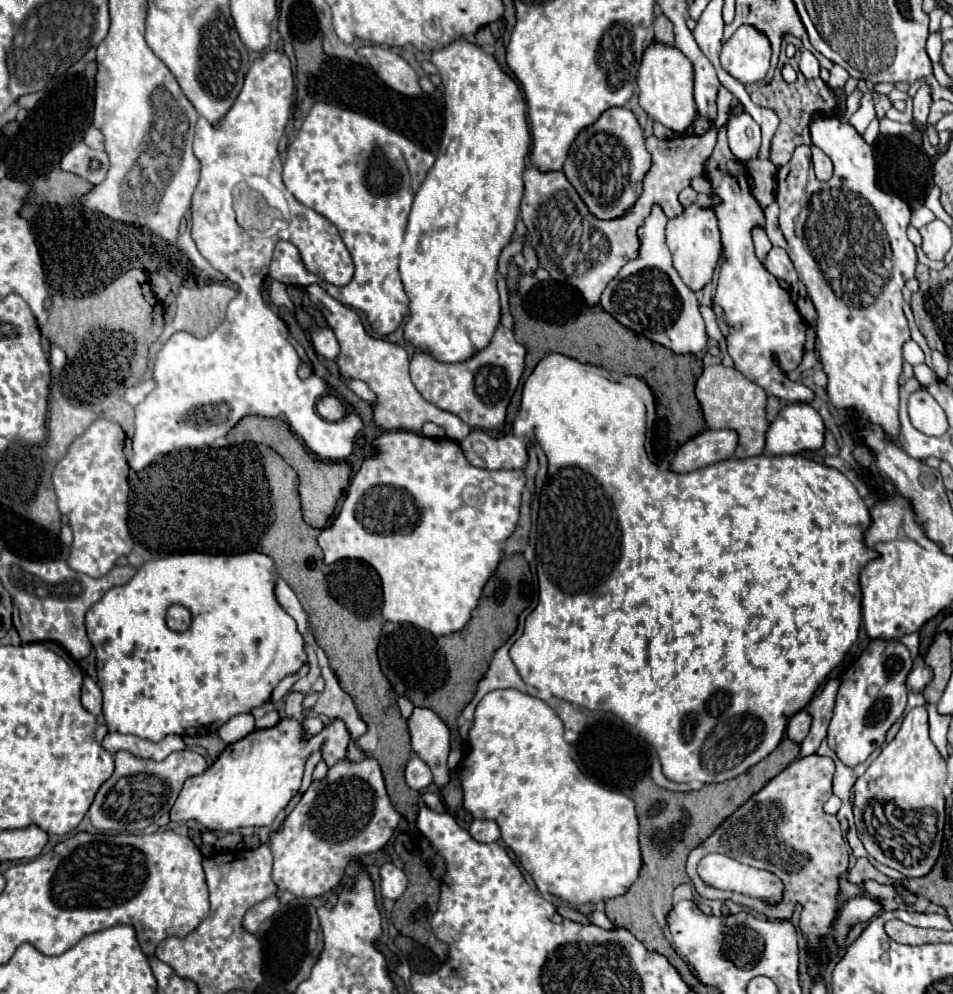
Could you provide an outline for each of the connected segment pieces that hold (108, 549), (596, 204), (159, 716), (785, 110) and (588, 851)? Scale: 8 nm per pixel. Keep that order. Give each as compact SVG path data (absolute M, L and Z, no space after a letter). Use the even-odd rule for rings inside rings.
M97 419L81 437L73 441L67 455L53 471L57 505L61 515L71 523L75 537L67 563L73 571L89 577L107 575L115 567L115 561L129 555L133 549L133 539L127 527L129 465L123 455L123 441L125 433L117 423Z
M627 107L607 109L597 123L583 129L573 141L563 173L597 219L619 219L641 195L641 183L651 167L643 129Z
M251 551L251 553L243 553L243 555L203 555L203 553L185 553L185 555L169 555L157 561L149 561L145 565L141 565L137 569L137 575L119 587L113 587L111 591L105 593L105 597L95 603L85 619L87 625L87 635L95 647L95 655L97 655L97 679L99 679L99 687L103 691L103 717L105 723L109 727L109 731L119 731L119 733L131 733L137 737L143 737L147 741L161 741L167 735L205 735L205 733L217 733L221 725L225 725L231 717L241 715L241 713L249 713L255 707L265 705L271 699L271 691L275 689L275 685L287 677L293 675L295 671L301 669L301 665L307 661L305 655L305 647L303 647L303 637L295 627L293 617L289 617L283 607L277 603L275 593L275 575L273 575L273 561L259 553L259 551ZM179 603L183 607L187 607L193 615L193 623L187 631L177 633L167 629L165 625L165 613L167 609Z
M781 71L775 73L773 81L769 85L763 85L759 87L755 93L751 93L751 99L753 103L757 103L759 107L771 107L777 117L781 119L781 125L773 137L773 143L771 143L771 161L777 163L777 165L785 165L791 155L793 155L793 149L797 145L808 145L812 152L812 163L814 166L814 172L819 181L827 181L833 174L833 164L829 157L823 153L819 148L815 148L811 141L811 135L809 135L809 123L815 115L823 115L823 117L833 117L835 115L835 109L837 109L837 99L835 99L835 93L831 91L831 87L821 79L805 79L805 77L799 77L793 85L787 83L783 77L781 77Z
M517 689L491 691L489 695L485 695L481 699L481 703L475 711L475 721L469 731L469 747L471 749L461 765L461 785L463 785L463 793L465 793L463 805L475 819L493 819L499 825L505 845L519 857L519 863L533 877L533 881L541 893L551 893L569 905L595 905L599 901L613 899L613 897L625 895L629 891L629 887L637 881L639 871L641 871L641 851L639 851L639 839L637 839L639 823L637 823L637 815L635 815L635 805L627 795L609 791L609 789L593 783L579 771L577 763L569 755L569 743L563 739L563 723L545 701L535 699Z

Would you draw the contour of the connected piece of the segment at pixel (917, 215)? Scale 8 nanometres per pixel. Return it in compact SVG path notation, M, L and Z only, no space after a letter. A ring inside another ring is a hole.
M919 207L919 209L915 209L913 215L911 215L911 225L917 227L917 229L921 229L923 225L931 223L933 219L935 219L935 215L933 215L927 207Z

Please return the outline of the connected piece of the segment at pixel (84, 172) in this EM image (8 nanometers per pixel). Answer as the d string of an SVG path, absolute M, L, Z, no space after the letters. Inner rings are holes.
M85 143L73 145L63 157L61 157L61 169L71 171L89 183L97 185L105 179L107 169L109 169L109 159L105 151L95 151L87 147Z

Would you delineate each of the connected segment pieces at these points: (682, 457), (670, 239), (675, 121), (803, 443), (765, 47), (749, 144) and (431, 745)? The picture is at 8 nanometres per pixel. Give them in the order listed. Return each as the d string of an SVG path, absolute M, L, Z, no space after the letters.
M707 429L679 447L671 461L671 471L689 473L717 461L729 459L737 449L737 433L731 429Z
M697 205L687 207L679 217L667 223L667 247L673 255L673 267L679 273L679 277L683 279L683 283L691 291L703 289L711 281L717 261L721 257L721 239L719 239L715 211L703 209Z
M653 43L647 47L637 75L637 89L639 89L639 105L647 111L647 115L653 121L659 121L661 125L665 125L675 133L683 133L693 125L697 115L693 99L693 65L673 45Z
M793 403L781 409L765 433L765 453L789 455L823 447L825 425L809 403Z
M743 25L723 45L721 67L739 83L755 83L765 79L769 71L769 41L757 29Z
M731 107L727 115L729 115L727 139L729 139L731 153L741 161L757 157L757 151L761 145L761 131L753 121L753 117L745 111L737 113L735 107Z
M417 707L409 719L409 733L413 751L431 767L435 785L443 789L449 783L447 757L451 745L447 725L433 711Z

